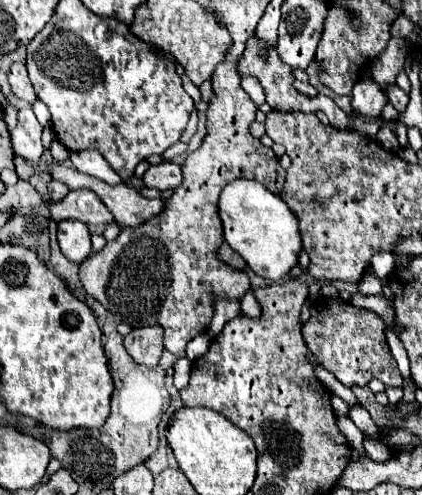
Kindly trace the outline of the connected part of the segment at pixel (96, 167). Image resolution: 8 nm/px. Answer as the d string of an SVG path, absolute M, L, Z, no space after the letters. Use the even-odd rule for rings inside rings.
M85 150L85 152L71 152L69 154L69 160L71 164L83 172L83 174L89 174L89 176L95 176L95 178L101 178L105 182L111 182L111 184L121 184L123 180L111 170L111 166L107 164L107 160L95 152L95 150Z

